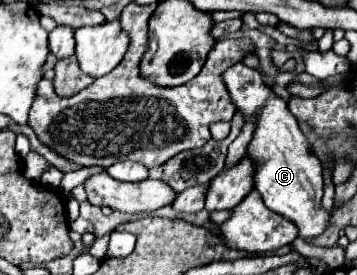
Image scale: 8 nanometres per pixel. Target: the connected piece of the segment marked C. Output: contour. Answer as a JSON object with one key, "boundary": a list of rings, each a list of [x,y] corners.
{"boundary":[[[234,64],[224,72],[224,82],[236,108],[244,114],[244,120],[248,120],[252,114],[258,114],[256,132],[248,144],[248,154],[256,162],[254,188],[262,194],[264,204],[272,212],[296,224],[298,236],[302,240],[320,236],[330,224],[330,212],[322,208],[322,162],[312,152],[308,138],[298,128],[296,118],[290,114],[286,102],[264,84],[260,72],[244,64]]]}

